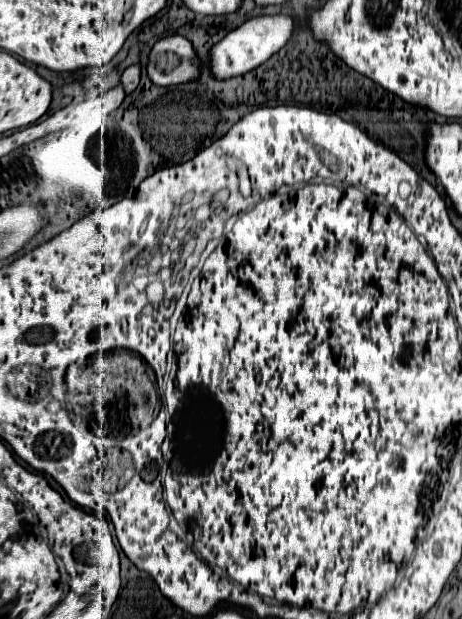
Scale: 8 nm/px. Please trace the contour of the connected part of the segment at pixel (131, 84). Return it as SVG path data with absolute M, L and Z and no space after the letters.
M131 65L131 67L127 67L127 69L123 71L123 75L121 75L121 85L123 85L125 93L131 93L131 91L137 89L137 85L139 85L139 67L137 67L137 65Z

